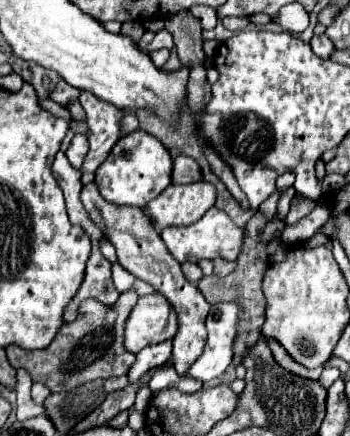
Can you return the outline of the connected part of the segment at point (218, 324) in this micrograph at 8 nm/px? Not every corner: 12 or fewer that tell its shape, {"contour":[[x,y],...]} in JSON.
{"contour":[[237,304],[213,306],[207,346],[187,376],[207,382],[233,360]]}

